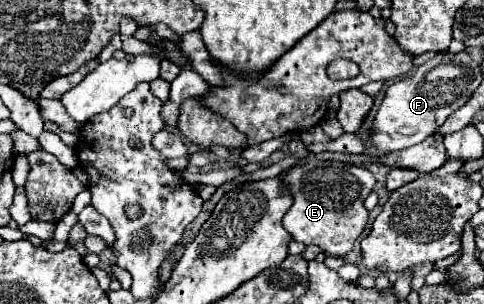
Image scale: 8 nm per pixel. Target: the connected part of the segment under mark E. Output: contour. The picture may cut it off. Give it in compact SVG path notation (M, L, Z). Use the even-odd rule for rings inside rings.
M310 161L308 165L292 167L284 175L284 181L294 197L294 205L282 219L284 229L296 241L318 245L334 257L350 253L368 223L364 199L374 189L374 175L364 167L342 165L338 161Z

